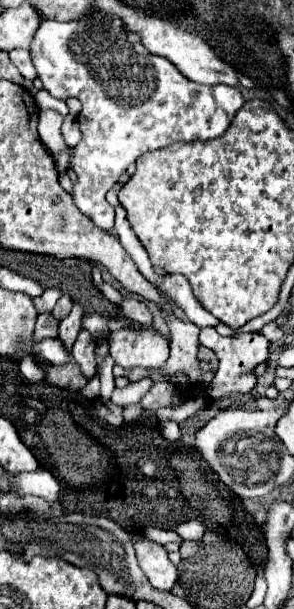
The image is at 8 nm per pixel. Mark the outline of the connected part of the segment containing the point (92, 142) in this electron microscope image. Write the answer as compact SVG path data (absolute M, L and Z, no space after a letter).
M85 17L79 21L41 21L33 43L31 59L43 87L57 99L77 97L83 105L79 113L79 127L83 139L73 153L73 171L77 173L77 183L73 185L75 205L93 219L99 229L111 231L113 227L113 207L105 201L105 193L119 181L131 163L135 163L143 153L167 147L175 141L207 141L223 135L233 121L235 113L241 109L243 95L237 87L215 85L207 87L195 83L181 75L181 71L165 57L147 53L141 43L129 43L125 35L107 31L97 19Z

